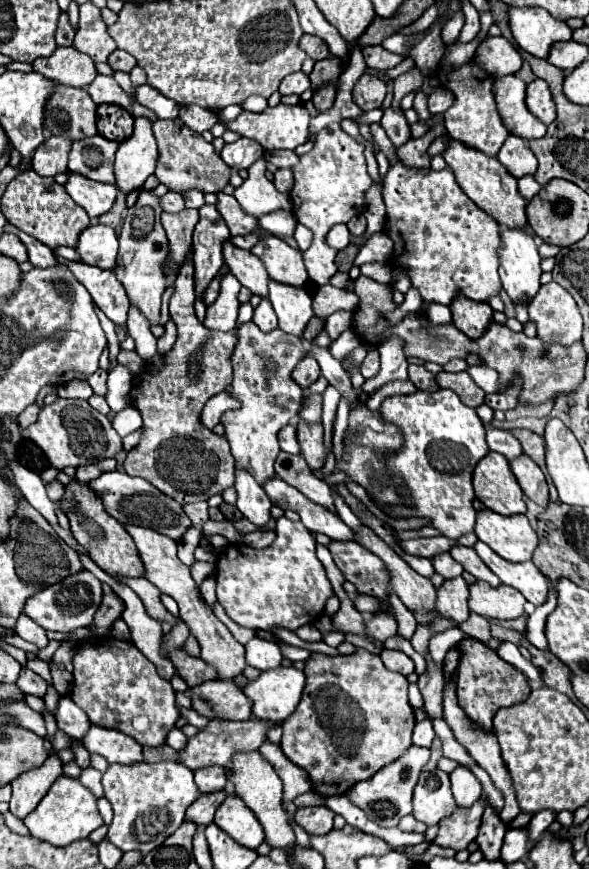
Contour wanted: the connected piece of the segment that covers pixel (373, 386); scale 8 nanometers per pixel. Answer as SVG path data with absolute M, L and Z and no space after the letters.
M392 337L390 341L378 347L380 355L380 371L378 375L364 381L360 391L364 395L374 395L382 385L396 381L396 379L408 379L408 361L402 353L402 341L398 337Z

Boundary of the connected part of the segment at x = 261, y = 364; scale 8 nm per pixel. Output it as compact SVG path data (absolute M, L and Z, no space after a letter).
M252 321L236 327L238 345L232 353L234 379L228 387L228 393L234 393L242 405L234 409L234 413L222 415L222 425L226 429L226 439L230 443L232 455L236 463L248 469L260 485L266 479L274 477L274 461L280 453L278 447L278 431L286 427L302 409L302 389L292 379L292 369L304 359L306 349L302 337L294 337L290 333L282 333L282 329L274 329L270 333L262 333Z

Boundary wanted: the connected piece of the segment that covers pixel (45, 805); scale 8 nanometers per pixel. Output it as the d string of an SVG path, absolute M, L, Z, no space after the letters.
M60 775L52 783L48 793L38 803L38 807L24 819L24 825L30 829L30 833L36 839L48 841L48 843L52 843L56 847L64 847L64 845L70 845L74 841L86 839L102 823L104 821L102 821L102 817L98 813L96 797L78 779L72 779L72 777L66 777L66 775Z

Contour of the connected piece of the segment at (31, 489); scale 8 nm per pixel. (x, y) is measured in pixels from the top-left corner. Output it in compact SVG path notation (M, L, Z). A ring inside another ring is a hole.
M12 463L10 469L14 473L14 481L16 481L18 489L24 493L24 497L30 501L30 505L34 509L38 509L42 515L46 515L50 525L58 525L58 519L54 513L54 503L48 499L42 479L36 473L32 473L26 467L20 467L16 463Z

